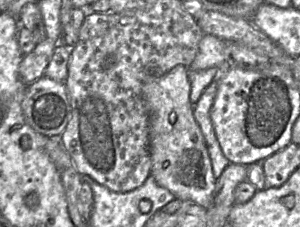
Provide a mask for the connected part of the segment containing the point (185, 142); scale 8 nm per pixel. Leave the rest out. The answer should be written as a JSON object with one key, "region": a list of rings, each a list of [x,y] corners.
{"region":[[[177,65],[162,76],[148,79],[143,84],[142,93],[150,114],[151,175],[175,198],[193,201],[207,209],[212,204],[217,179],[213,174],[205,138],[193,115],[189,98],[189,68]]]}

